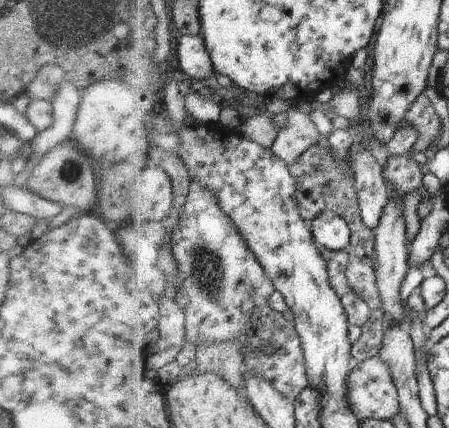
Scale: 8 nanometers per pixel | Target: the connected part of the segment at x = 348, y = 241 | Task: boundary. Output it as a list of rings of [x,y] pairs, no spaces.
[[[327,210],[311,221],[314,237],[322,248],[333,251],[349,249],[352,244],[352,229],[349,222],[336,211]]]

